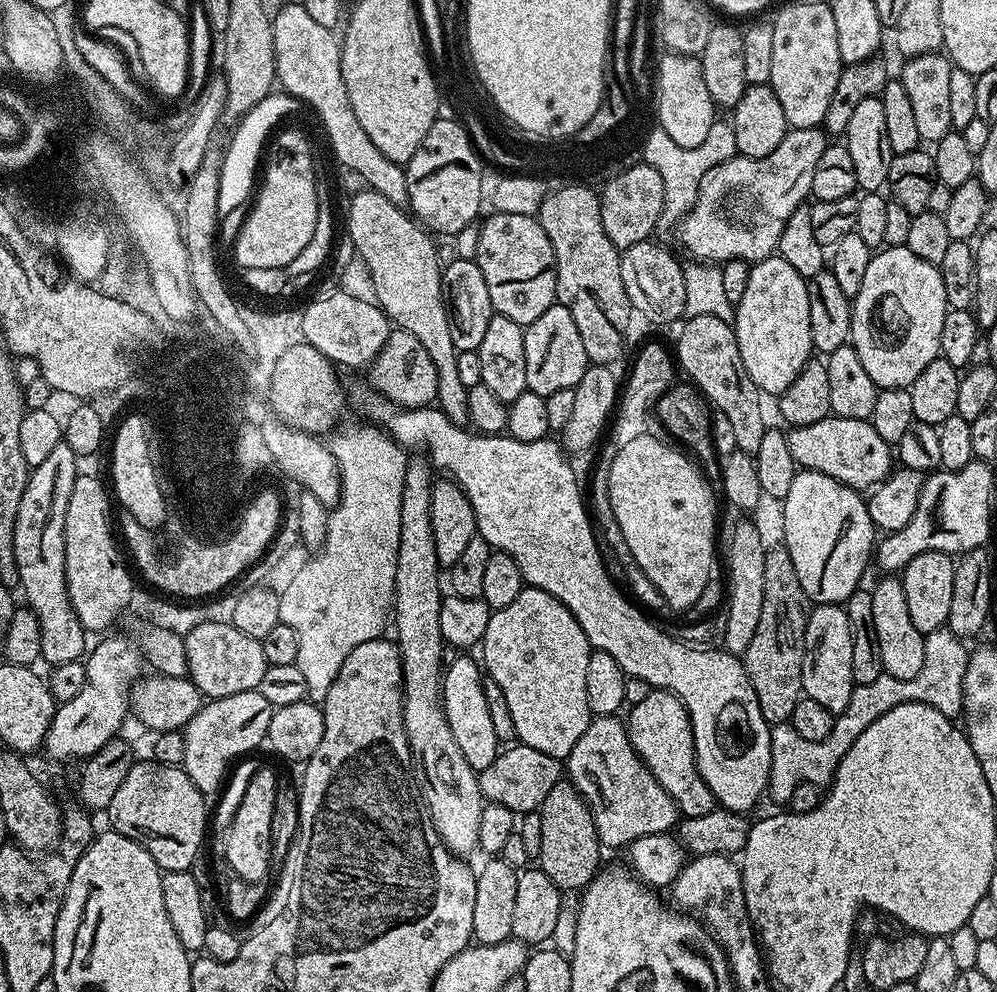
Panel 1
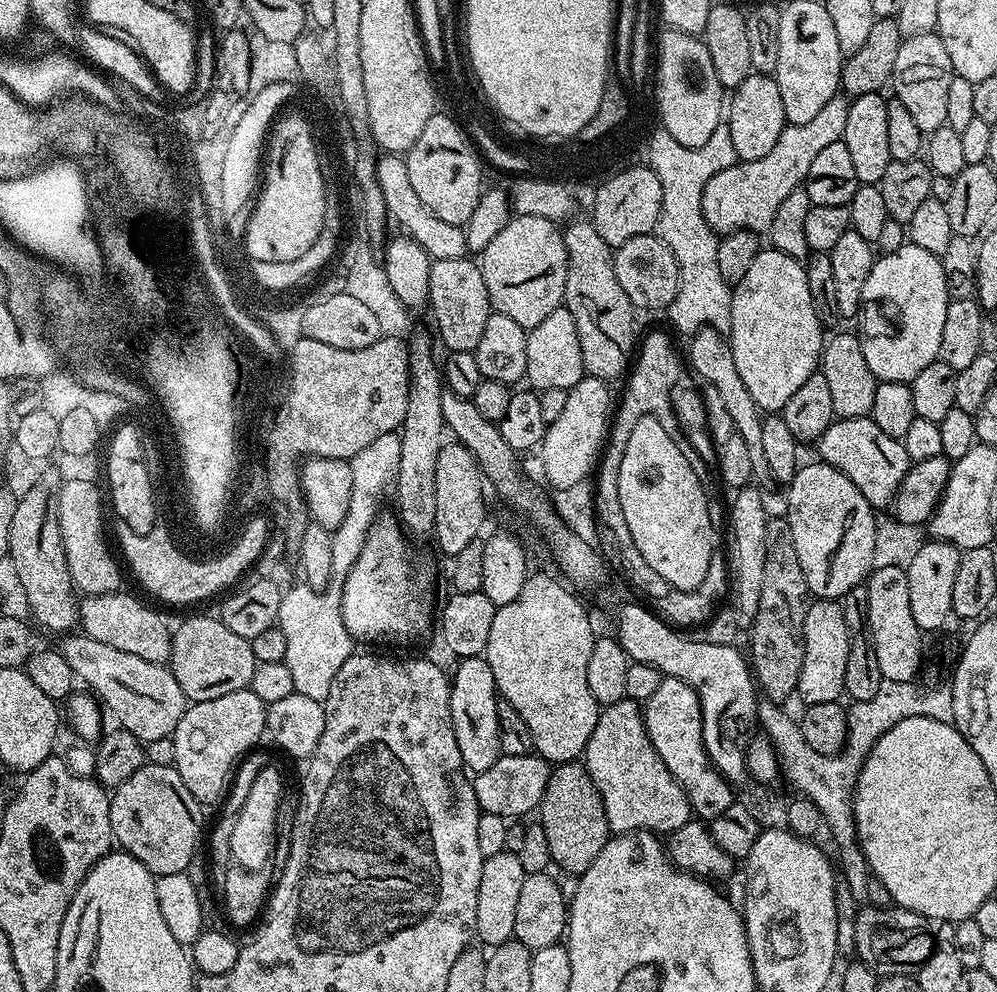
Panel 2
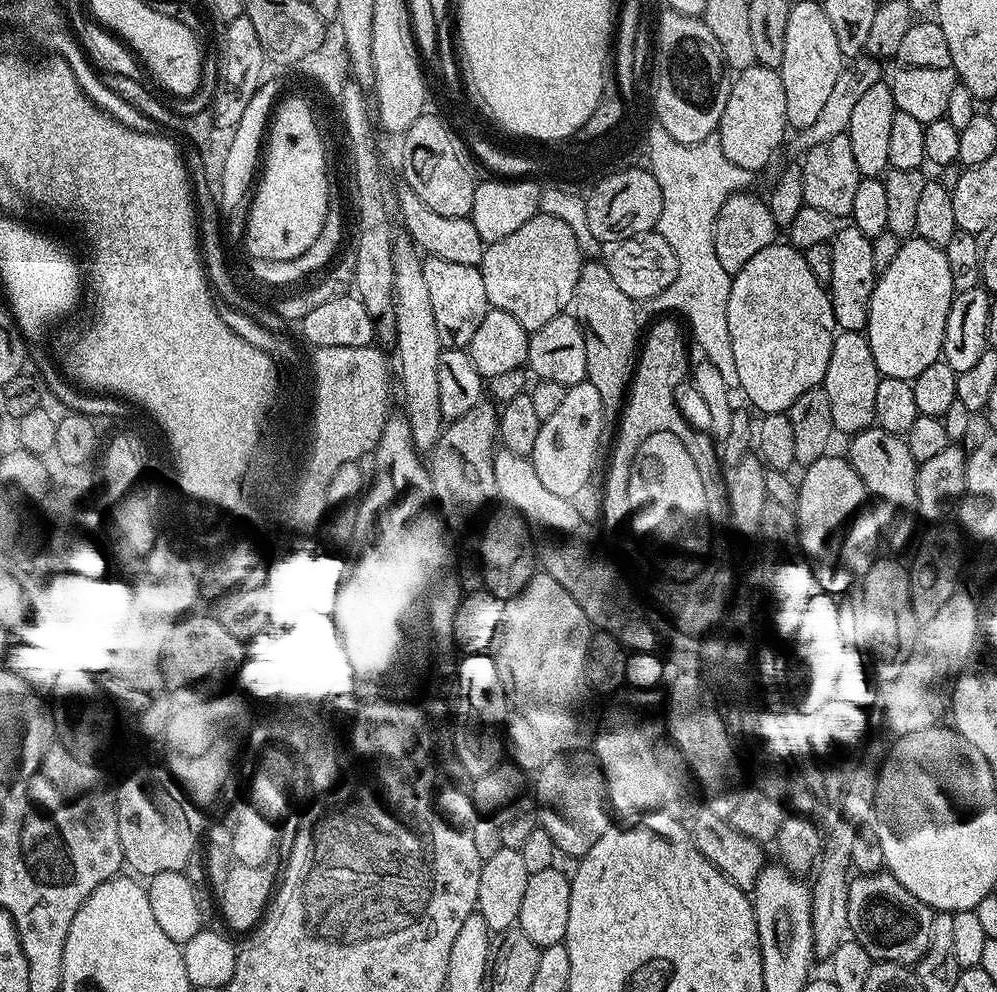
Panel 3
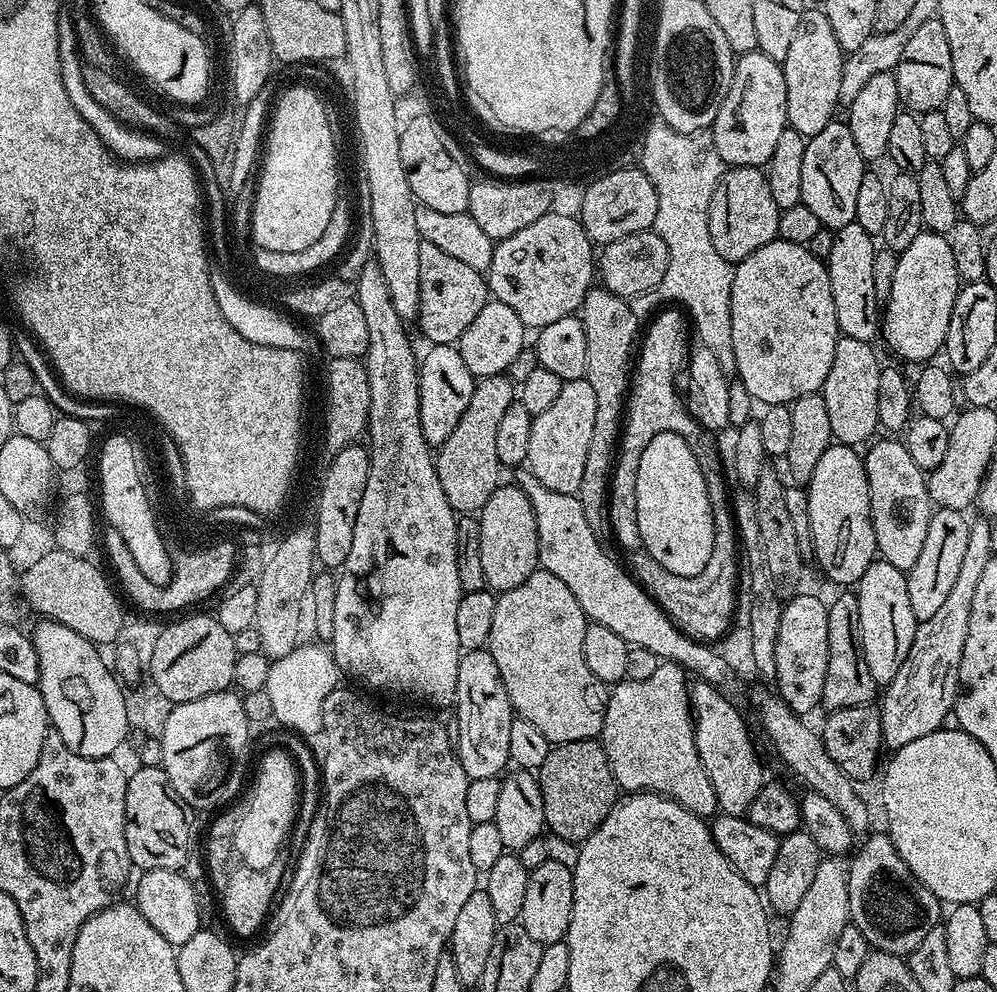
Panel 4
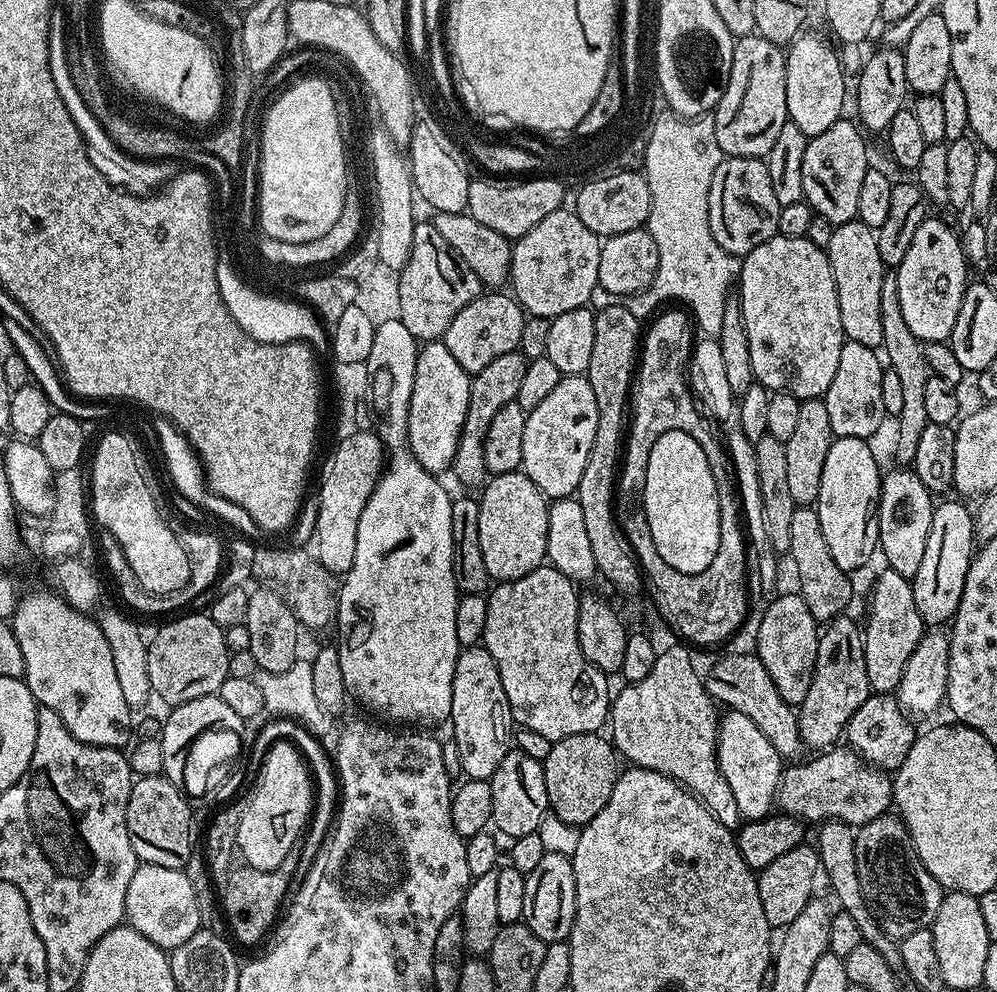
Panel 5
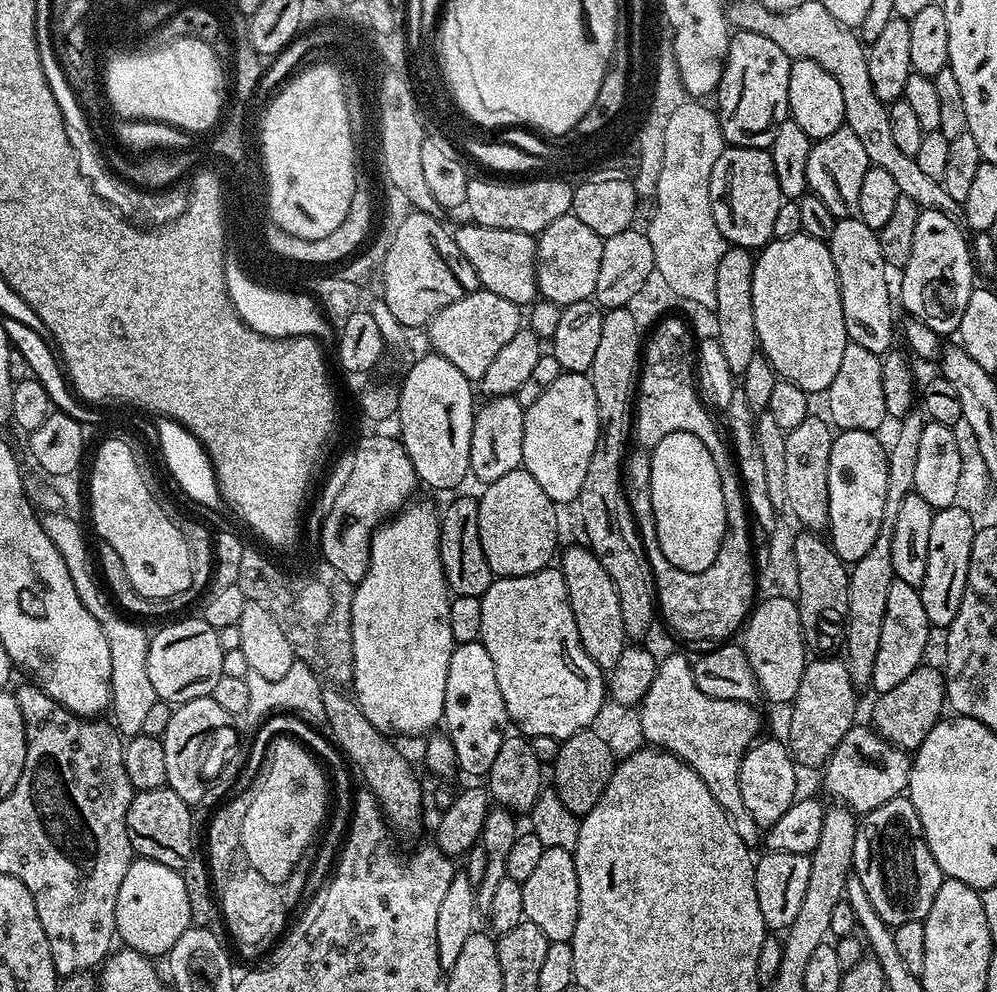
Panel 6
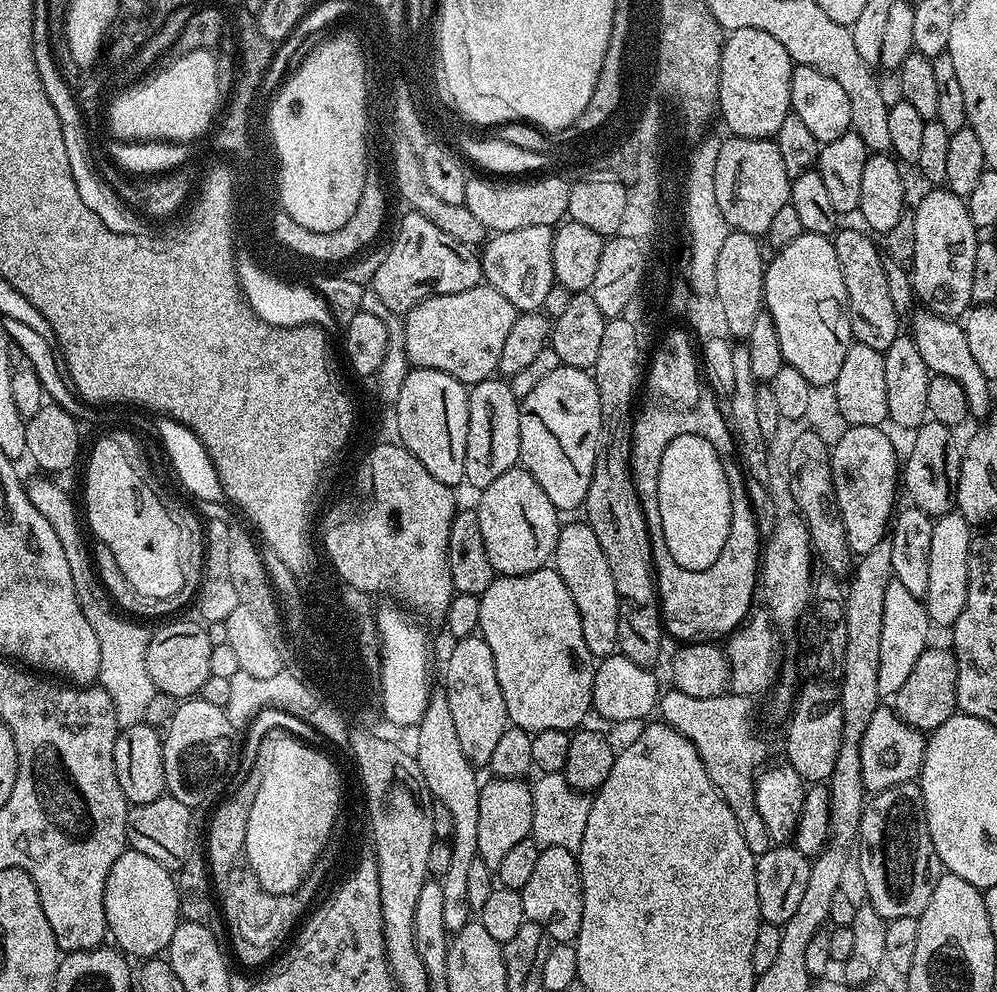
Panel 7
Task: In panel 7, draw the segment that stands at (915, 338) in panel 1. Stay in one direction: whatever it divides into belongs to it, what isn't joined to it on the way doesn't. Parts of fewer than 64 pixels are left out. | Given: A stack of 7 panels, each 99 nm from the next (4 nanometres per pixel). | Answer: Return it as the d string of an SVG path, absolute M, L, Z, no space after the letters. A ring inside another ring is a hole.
M936 186L928 192L920 200L920 205L914 208L916 217L914 218L914 258L910 265L910 275L912 280L912 288L915 292L915 299L919 301L925 309L928 309L936 316L944 316L948 320L956 320L963 317L969 311L970 305L973 303L972 295L970 294L970 285L974 279L974 254L976 253L976 246L978 243L978 230L974 226L974 222L968 213L968 205L961 197L954 195L948 191L947 187Z

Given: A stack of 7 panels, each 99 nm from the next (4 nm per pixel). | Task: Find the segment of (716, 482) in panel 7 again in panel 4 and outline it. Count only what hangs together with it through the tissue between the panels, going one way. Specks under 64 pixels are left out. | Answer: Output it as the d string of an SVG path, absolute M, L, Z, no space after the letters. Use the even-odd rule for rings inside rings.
M677 433L655 435L639 459L636 513L640 544L670 574L700 575L712 556L714 514L694 451Z

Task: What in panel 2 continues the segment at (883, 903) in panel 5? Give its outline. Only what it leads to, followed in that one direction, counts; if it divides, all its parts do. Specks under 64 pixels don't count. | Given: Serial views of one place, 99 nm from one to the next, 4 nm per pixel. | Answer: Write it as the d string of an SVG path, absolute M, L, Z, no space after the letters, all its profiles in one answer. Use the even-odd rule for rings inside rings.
M861 907L854 928L857 959L878 976L905 975L924 964L935 948L935 941L924 916L905 908L887 907L878 910Z

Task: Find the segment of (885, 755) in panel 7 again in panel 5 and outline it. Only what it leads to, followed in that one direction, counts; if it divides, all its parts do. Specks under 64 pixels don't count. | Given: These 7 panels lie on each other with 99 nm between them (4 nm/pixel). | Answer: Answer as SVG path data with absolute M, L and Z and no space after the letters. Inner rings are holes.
M833 746L813 756L816 757L809 764L785 767L781 774L775 807L783 815L794 816L804 822L841 820L859 826L874 822L874 818L885 815L893 807L893 777L883 768L867 764L847 746Z

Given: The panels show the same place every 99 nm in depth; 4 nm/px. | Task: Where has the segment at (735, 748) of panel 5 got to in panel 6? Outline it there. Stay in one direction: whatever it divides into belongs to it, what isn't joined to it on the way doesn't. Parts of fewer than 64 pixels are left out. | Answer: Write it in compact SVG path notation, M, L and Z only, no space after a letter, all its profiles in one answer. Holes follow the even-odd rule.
M757 739L756 743L745 752L742 758L742 766L738 774L738 787L742 789L746 810L750 810L756 825L767 830L790 810L790 806L798 799L796 792L796 772L798 765L792 759L791 752L788 751L787 743L780 740Z

